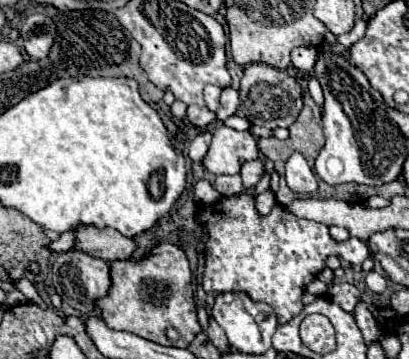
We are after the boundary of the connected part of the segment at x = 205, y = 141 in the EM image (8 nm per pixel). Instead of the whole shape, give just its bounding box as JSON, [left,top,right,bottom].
[189,131,211,163]

